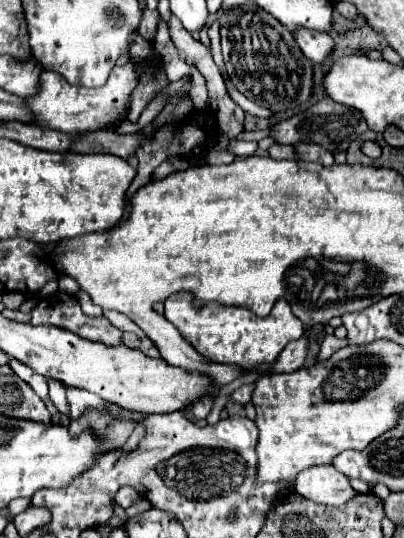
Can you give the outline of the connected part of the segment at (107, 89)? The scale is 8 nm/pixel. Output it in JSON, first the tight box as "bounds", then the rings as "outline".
{"bounds":[25,63,137,133],"outline":[[[131,63],[123,67],[113,67],[109,81],[103,87],[95,89],[85,89],[85,87],[75,87],[69,85],[59,73],[55,71],[43,71],[39,77],[39,89],[37,93],[29,99],[25,99],[29,111],[35,117],[35,125],[45,127],[45,129],[57,129],[63,133],[87,133],[87,131],[97,131],[105,129],[109,123],[117,121],[121,113],[129,109],[129,95],[137,85],[137,75]]]}

